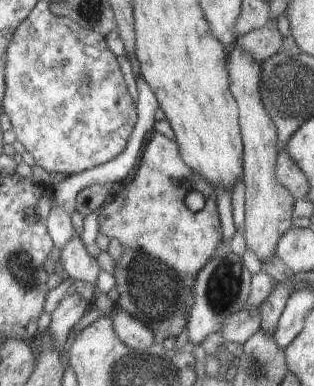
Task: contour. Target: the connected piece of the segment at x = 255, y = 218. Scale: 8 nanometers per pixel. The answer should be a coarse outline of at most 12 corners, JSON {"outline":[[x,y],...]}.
{"outline":[[228,51],[239,110],[247,249],[262,263],[293,227],[261,63]]}

